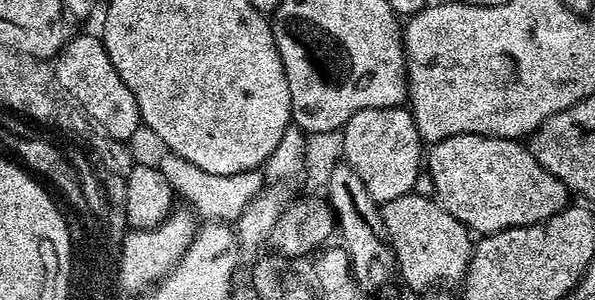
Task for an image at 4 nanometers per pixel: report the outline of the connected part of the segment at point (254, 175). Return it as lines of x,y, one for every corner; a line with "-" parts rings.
166,152
162,156
161,159
157,159
156,165
166,180
170,181
175,195
177,197
182,196
187,201
185,203
197,215
202,214
203,216
201,217
206,220
221,221
225,224
239,221
241,215
244,214
246,208
257,195
263,193
266,184
266,179
261,169
238,172
234,176
219,176
195,167
190,160
185,160
177,154

